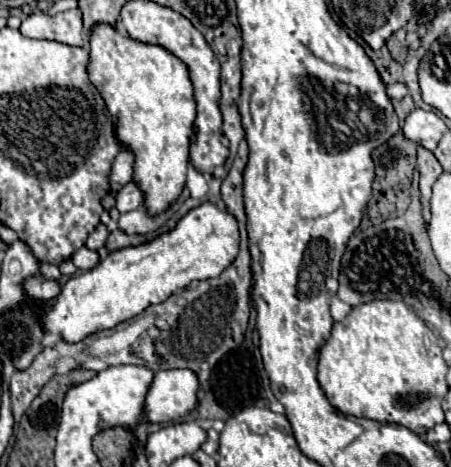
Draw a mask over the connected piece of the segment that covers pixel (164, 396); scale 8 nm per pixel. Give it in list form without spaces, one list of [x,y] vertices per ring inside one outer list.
[[[159,370],[149,386],[143,420],[149,424],[163,424],[181,418],[197,404],[199,382],[191,370]]]

